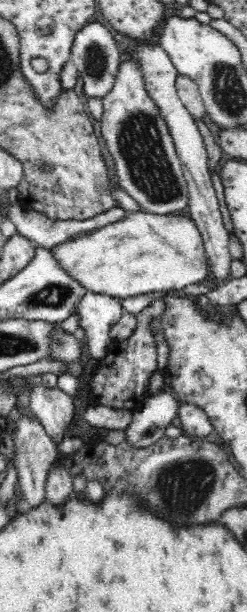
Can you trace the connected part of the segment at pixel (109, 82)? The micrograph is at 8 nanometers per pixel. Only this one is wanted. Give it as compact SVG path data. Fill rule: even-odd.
M99 22L87 23L75 35L70 61L77 67L78 75L83 80L83 92L89 99L103 99L113 88L121 64L116 39L112 32Z

